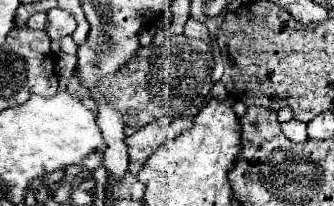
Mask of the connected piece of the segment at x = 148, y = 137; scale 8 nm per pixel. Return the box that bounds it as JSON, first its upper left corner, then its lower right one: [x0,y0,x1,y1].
[125,115,195,163]

